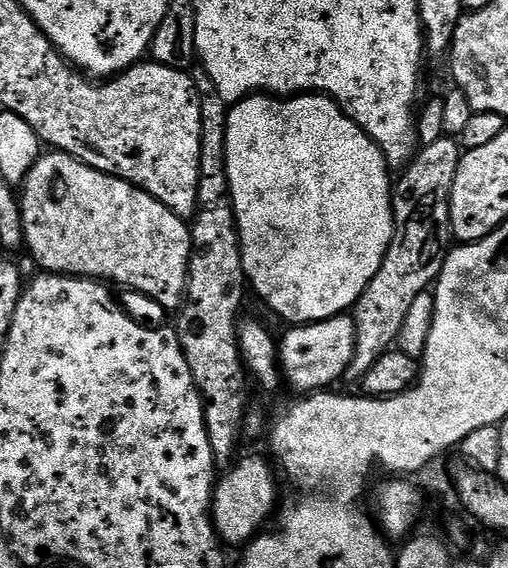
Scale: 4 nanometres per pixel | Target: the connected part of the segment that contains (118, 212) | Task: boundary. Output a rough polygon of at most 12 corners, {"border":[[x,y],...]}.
{"border":[[67,152],[21,185],[43,273],[181,309],[190,224]]}

